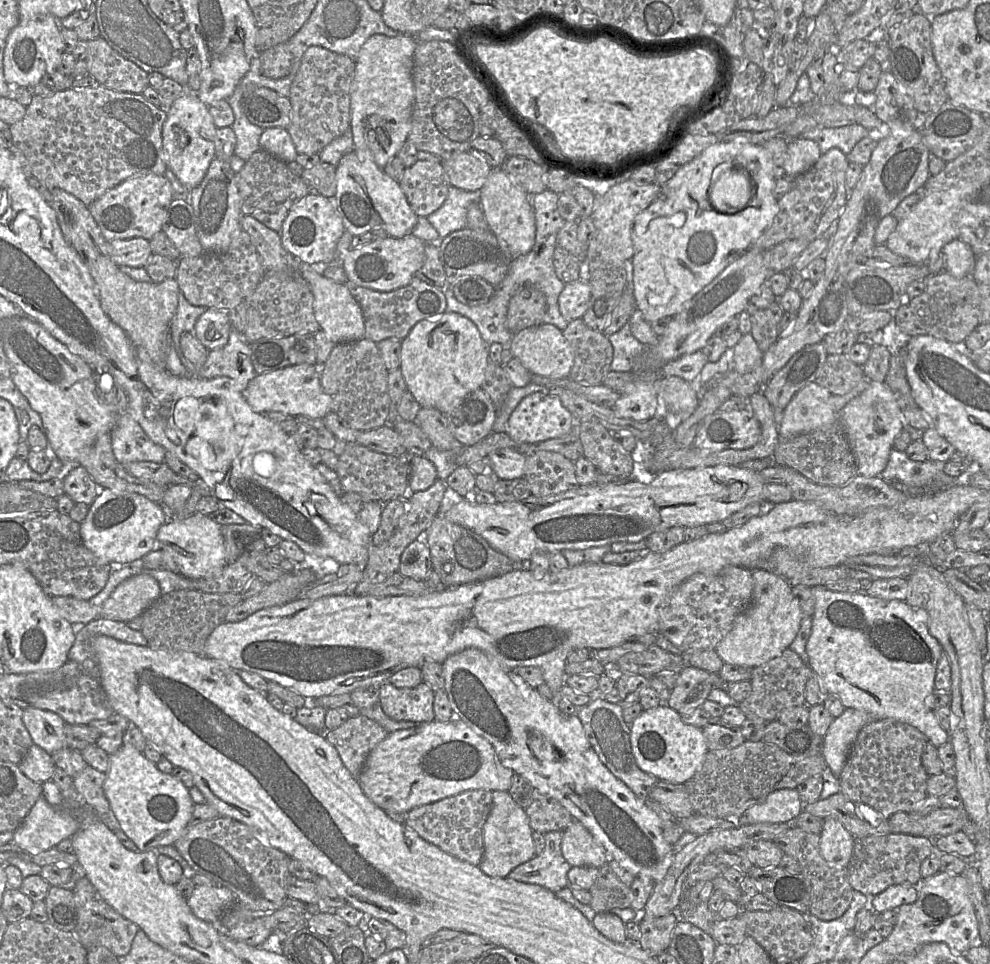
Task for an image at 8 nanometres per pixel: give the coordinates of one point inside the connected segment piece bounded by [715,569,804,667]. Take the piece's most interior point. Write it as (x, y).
(768, 626)

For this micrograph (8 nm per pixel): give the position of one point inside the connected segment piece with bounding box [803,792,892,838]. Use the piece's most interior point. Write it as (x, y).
(838, 806)

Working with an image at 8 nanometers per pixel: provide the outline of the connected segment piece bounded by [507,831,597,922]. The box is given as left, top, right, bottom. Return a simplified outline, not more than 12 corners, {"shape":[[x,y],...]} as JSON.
{"shape":[[563,832],[507,878],[546,888],[592,922],[597,913],[570,890]]}

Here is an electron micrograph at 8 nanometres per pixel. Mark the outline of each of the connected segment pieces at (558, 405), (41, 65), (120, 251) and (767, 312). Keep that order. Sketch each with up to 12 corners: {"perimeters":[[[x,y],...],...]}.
{"perimeters":[[[534,392],[505,433],[517,443],[565,436],[574,422],[557,396]],[[52,15],[19,22],[8,35],[8,85],[33,88],[64,52]],[[144,238],[109,241],[118,266],[145,267],[151,255]],[[777,299],[751,316],[762,352],[778,340],[784,310]]]}

